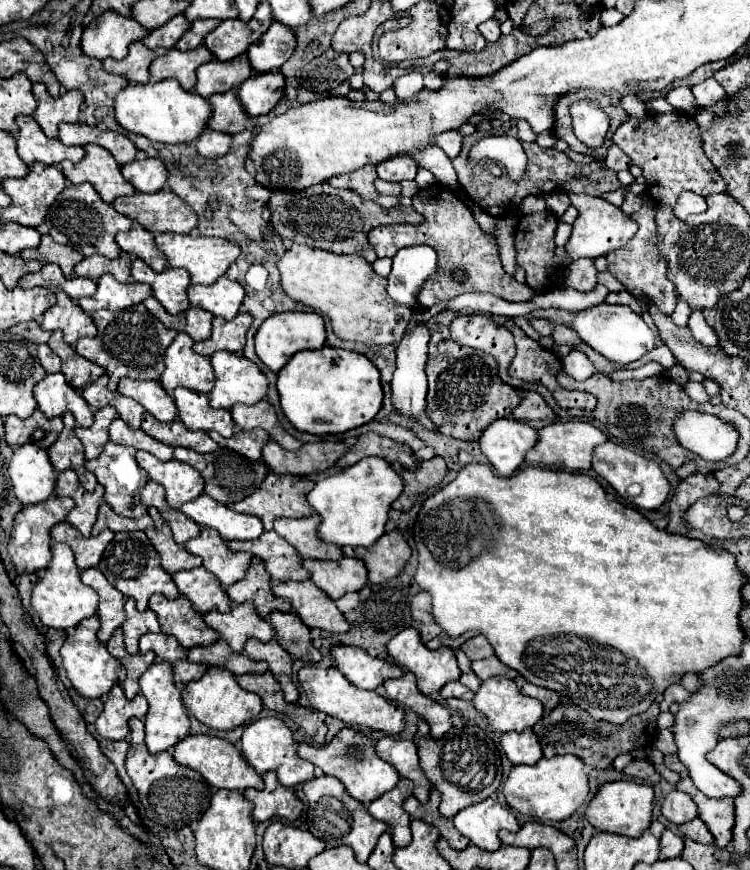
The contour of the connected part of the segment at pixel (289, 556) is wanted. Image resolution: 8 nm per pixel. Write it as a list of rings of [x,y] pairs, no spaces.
[[[264,532],[256,540],[232,540],[228,542],[230,550],[250,552],[266,562],[266,570],[272,580],[308,580],[310,572],[302,566],[302,558],[282,536],[276,532]]]

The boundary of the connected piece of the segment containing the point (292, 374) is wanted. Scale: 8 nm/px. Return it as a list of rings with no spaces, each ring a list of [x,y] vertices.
[[[332,346],[294,354],[278,372],[278,392],[282,410],[292,426],[316,436],[358,428],[370,422],[382,406],[378,368],[364,354]]]

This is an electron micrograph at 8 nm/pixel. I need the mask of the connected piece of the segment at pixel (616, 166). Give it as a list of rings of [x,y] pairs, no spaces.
[[[614,144],[608,148],[608,156],[606,156],[606,160],[604,160],[604,166],[606,168],[610,168],[610,170],[614,170],[614,172],[620,172],[620,170],[628,170],[630,166],[632,166],[632,162],[630,162],[630,158],[620,150],[620,148],[616,148]]]

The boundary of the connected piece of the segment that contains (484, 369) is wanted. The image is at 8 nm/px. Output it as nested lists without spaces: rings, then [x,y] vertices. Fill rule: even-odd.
[[[442,310],[426,322],[432,338],[428,352],[428,396],[426,396],[426,414],[438,426],[438,430],[452,438],[474,440],[498,418],[512,418],[514,408],[520,404],[520,390],[508,386],[498,376],[498,364],[492,356],[460,346],[450,338],[450,322],[456,318],[456,312]]]

